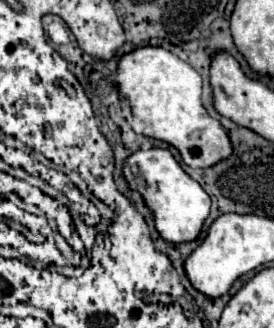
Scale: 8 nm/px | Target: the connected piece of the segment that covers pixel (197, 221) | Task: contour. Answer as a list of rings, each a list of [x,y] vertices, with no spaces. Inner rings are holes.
[[[150,148],[130,154],[124,160],[122,176],[130,190],[140,192],[146,206],[150,206],[154,214],[154,228],[166,242],[180,244],[198,238],[202,224],[210,212],[210,196],[182,170],[182,166],[166,148]]]

